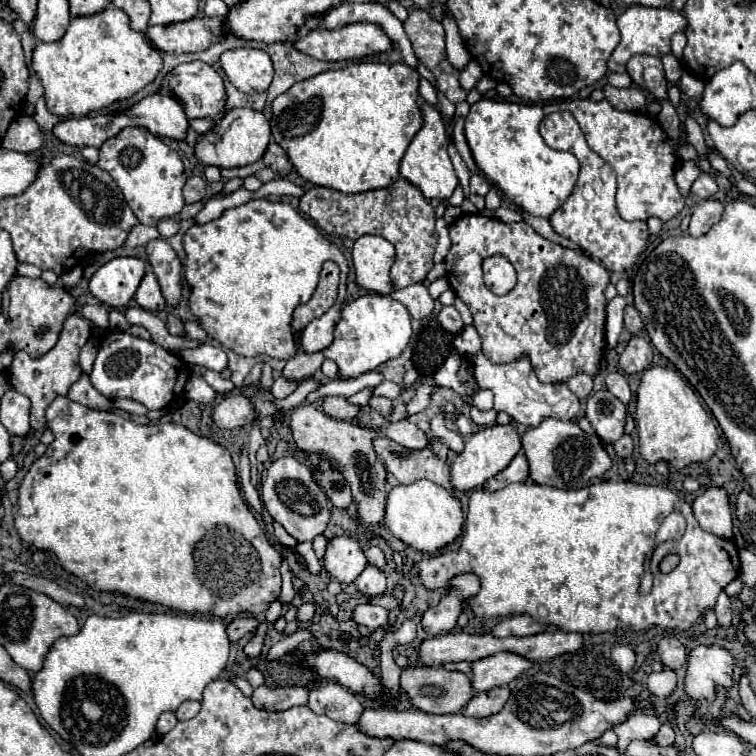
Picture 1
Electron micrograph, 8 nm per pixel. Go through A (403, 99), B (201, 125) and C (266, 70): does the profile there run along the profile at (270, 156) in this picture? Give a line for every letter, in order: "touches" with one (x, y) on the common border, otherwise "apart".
A: touches (285, 151)
B: apart
C: apart

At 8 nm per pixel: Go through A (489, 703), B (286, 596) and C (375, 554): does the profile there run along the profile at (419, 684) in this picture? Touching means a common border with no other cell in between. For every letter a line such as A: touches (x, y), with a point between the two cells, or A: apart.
A: touches (467, 702)
B: apart
C: apart

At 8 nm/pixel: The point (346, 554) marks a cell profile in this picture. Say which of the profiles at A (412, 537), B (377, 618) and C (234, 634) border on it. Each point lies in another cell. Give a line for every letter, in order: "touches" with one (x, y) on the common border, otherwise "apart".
A: apart
B: apart
C: apart

